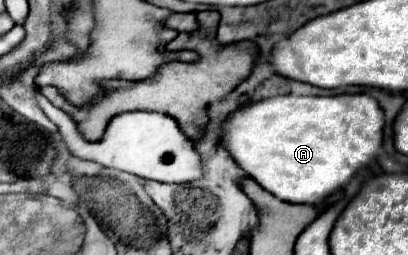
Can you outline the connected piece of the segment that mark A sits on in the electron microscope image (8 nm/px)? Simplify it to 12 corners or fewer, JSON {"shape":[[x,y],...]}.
{"shape":[[365,93],[239,107],[221,145],[265,191],[317,203],[377,159]]}

